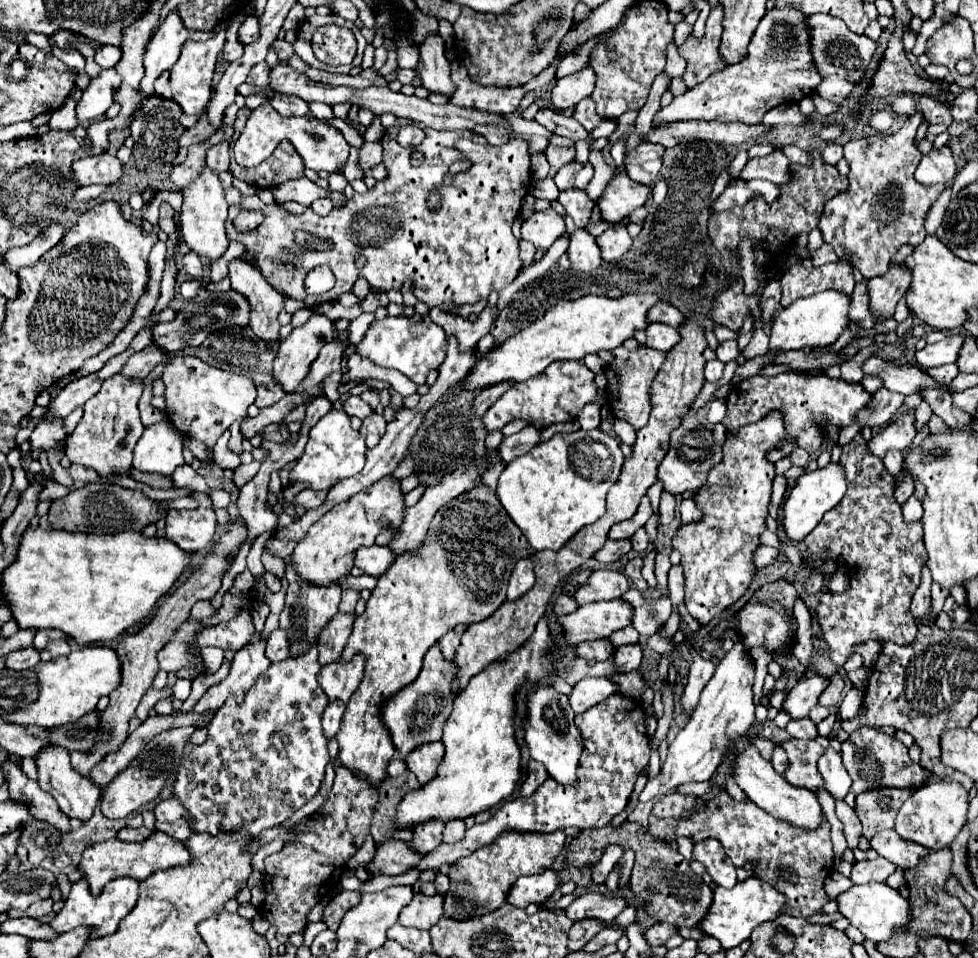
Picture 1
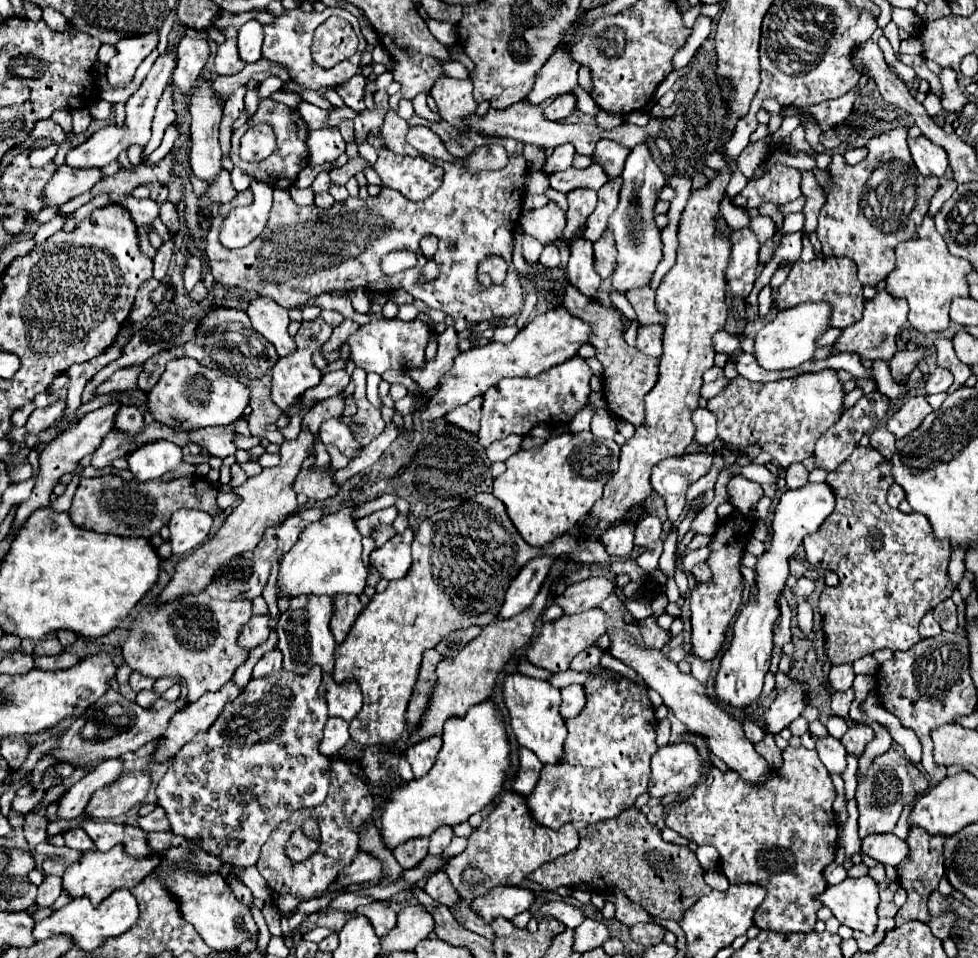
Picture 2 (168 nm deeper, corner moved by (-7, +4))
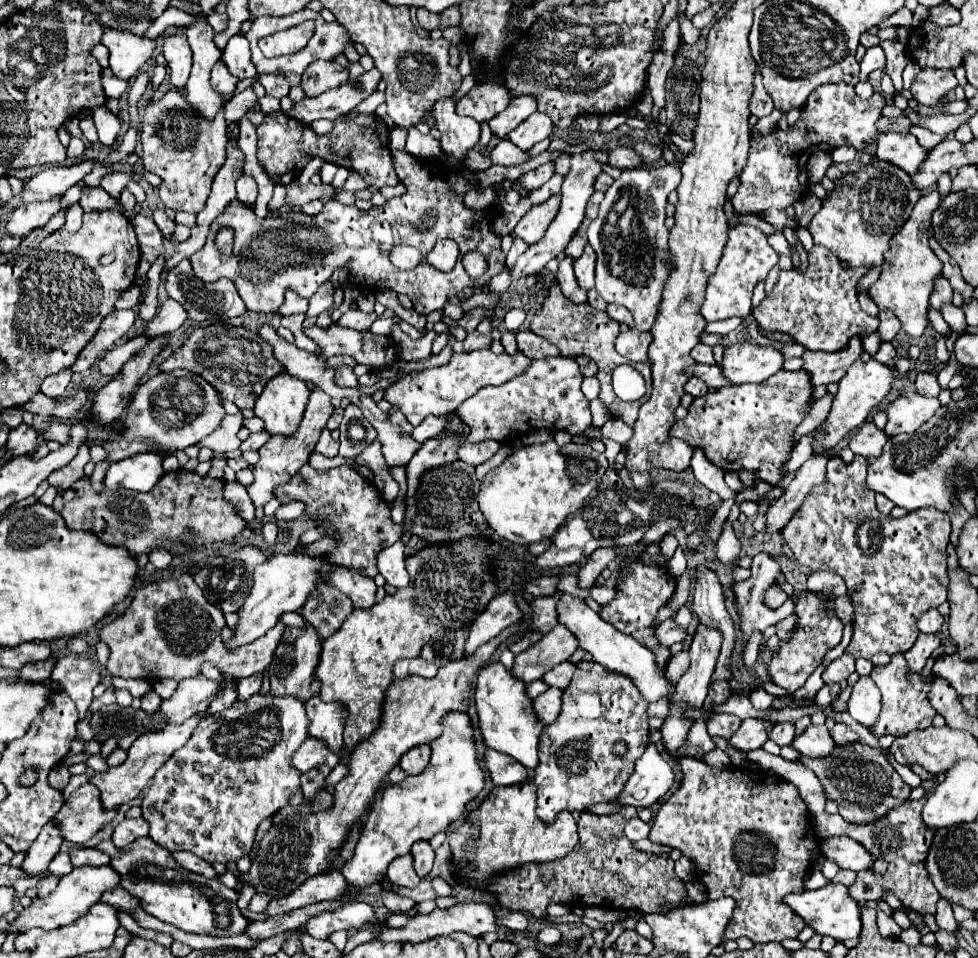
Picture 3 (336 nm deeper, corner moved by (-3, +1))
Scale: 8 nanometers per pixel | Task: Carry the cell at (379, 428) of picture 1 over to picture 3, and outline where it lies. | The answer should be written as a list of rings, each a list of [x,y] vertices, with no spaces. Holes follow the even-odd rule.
[[[348,405],[340,425],[340,457],[358,457],[368,445],[372,445],[374,439],[376,429],[372,423],[362,415],[360,409],[356,409],[356,405]]]

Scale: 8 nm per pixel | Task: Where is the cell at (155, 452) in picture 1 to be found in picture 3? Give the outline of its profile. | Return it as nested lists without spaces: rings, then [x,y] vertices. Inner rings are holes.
[[[138,453],[124,461],[116,461],[110,465],[104,485],[108,489],[126,487],[134,491],[148,491],[164,475],[162,461],[164,457],[158,453]]]

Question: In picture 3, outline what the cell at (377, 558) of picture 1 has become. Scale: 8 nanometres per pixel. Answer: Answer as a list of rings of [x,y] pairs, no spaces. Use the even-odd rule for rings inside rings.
[[[396,541],[378,553],[378,571],[392,587],[408,587],[410,577],[404,563],[404,543]]]

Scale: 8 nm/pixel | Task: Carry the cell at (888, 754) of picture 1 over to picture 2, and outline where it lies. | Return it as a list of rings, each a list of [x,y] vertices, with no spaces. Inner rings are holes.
[[[860,724],[860,726],[848,728],[848,732],[842,736],[842,744],[846,746],[846,750],[850,754],[860,756],[862,750],[864,750],[864,746],[866,746],[866,742],[870,742],[872,738],[874,738],[874,730],[870,726],[862,726]]]

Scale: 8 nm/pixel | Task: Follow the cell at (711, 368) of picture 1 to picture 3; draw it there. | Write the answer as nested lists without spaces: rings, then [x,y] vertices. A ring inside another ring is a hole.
[[[692,377],[688,383],[686,383],[686,393],[694,395],[694,397],[700,397],[700,395],[706,395],[708,393],[708,385],[704,385],[704,381],[700,381],[698,377]]]

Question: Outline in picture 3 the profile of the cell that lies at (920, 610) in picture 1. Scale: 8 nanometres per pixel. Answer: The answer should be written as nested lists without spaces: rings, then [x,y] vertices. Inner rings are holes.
[[[920,633],[916,643],[912,645],[912,649],[908,649],[904,653],[906,661],[908,661],[908,667],[912,671],[922,671],[928,657],[934,653],[934,649],[938,649],[942,643],[938,639],[938,635],[932,635],[932,633]]]

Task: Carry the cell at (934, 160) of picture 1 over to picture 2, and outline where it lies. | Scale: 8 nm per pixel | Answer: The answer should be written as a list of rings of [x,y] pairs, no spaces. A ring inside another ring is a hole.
[[[926,136],[908,138],[908,148],[912,154],[912,160],[920,174],[924,176],[944,176],[948,168],[948,154],[944,148],[932,144]]]

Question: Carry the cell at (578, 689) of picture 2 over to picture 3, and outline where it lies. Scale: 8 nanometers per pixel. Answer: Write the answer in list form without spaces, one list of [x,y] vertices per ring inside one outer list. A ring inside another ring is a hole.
[[[550,687],[546,693],[538,695],[534,699],[534,705],[536,705],[536,713],[540,713],[540,719],[544,719],[544,723],[554,723],[560,715],[560,709],[562,709],[562,693],[560,689],[556,687]]]

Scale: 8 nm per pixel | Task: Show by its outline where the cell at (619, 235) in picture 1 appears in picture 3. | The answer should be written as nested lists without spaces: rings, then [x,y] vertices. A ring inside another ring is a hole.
[[[586,245],[582,257],[574,261],[576,279],[578,279],[580,287],[586,289],[586,291],[594,287],[594,265],[596,265],[596,253],[594,253],[594,249],[590,245]]]

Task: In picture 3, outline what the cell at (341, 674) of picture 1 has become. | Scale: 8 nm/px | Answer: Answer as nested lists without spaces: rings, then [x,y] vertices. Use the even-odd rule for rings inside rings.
[[[314,695],[306,701],[306,713],[310,719],[308,733],[328,741],[328,747],[338,753],[342,747],[344,723],[348,719],[348,707],[344,703],[324,703],[320,695]]]

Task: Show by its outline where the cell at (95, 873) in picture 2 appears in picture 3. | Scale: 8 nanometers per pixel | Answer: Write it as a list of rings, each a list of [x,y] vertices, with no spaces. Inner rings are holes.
[[[110,865],[104,867],[74,867],[72,873],[62,875],[60,883],[56,887],[54,893],[50,893],[48,897],[40,899],[36,897],[34,903],[30,907],[26,907],[18,919],[14,921],[14,925],[10,925],[8,931],[28,931],[32,927],[40,927],[40,929],[56,929],[60,925],[68,925],[80,917],[84,917],[90,907],[94,903],[98,903],[102,899],[102,895],[114,887],[120,887],[120,873],[114,871]]]

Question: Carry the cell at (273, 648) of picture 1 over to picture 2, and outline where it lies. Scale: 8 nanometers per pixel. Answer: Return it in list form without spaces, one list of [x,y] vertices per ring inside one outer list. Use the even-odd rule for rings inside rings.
[[[272,650],[272,652],[266,652],[258,664],[254,666],[254,672],[252,672],[252,678],[262,678],[262,676],[268,676],[276,670],[282,668],[282,654],[280,650]]]

